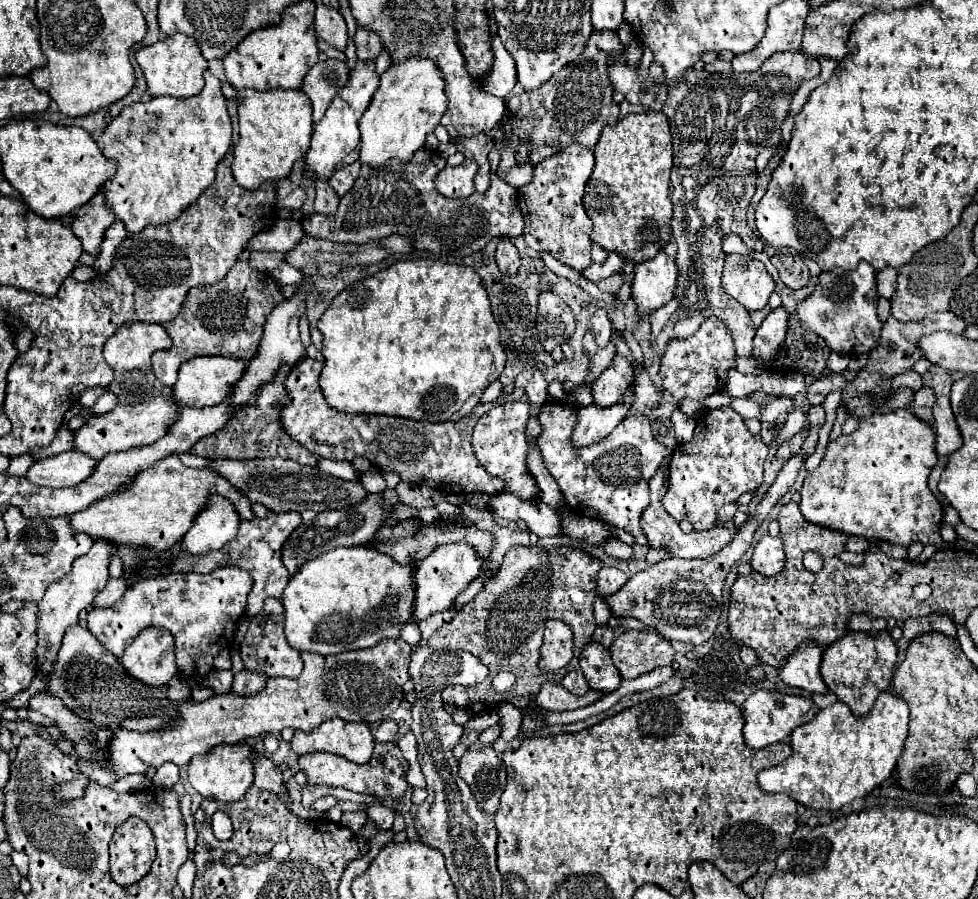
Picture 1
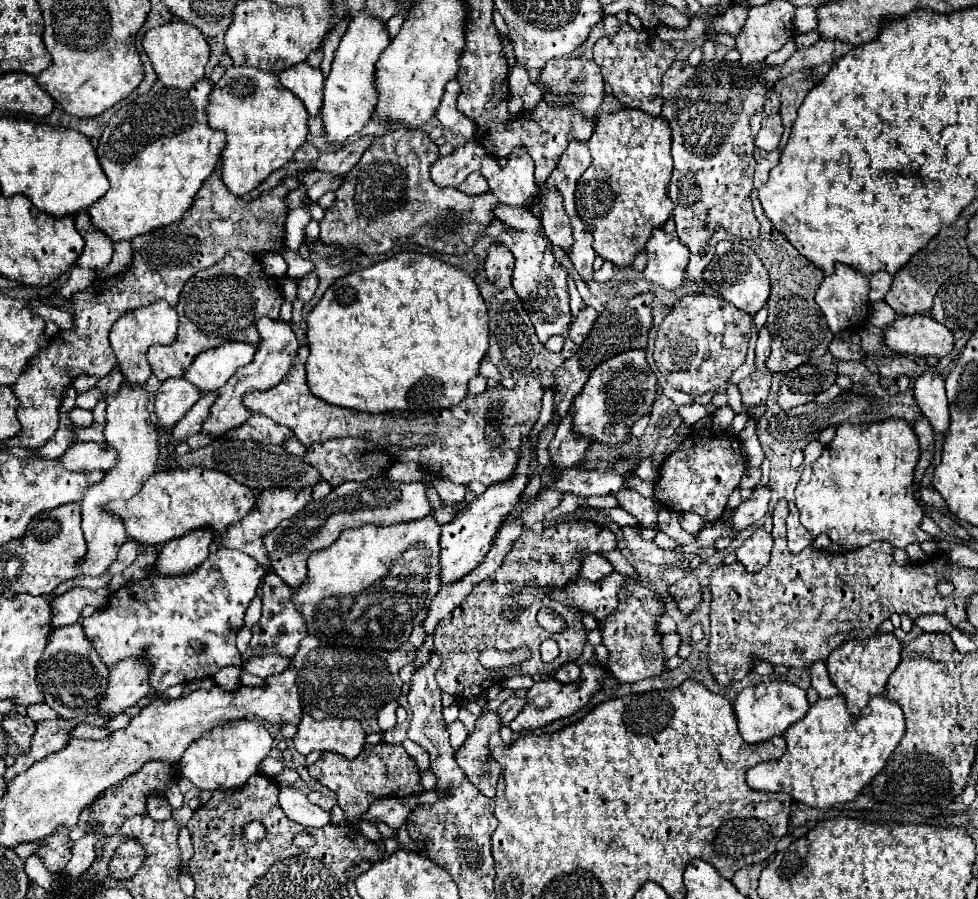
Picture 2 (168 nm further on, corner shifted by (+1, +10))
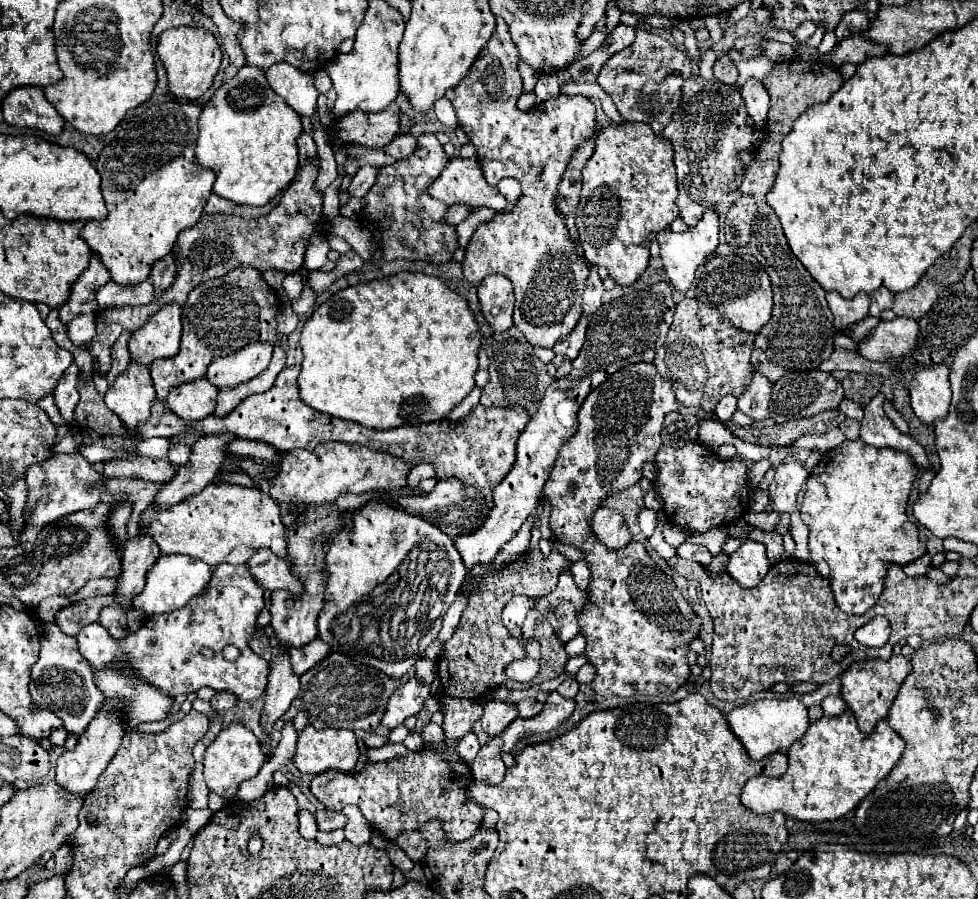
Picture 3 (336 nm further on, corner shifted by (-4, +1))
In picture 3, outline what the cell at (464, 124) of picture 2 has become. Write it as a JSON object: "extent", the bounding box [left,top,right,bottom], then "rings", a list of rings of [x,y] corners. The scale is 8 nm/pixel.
{"extent":[434,97,458,129],"rings":[[[444,97],[438,99],[436,105],[434,105],[434,111],[436,111],[436,117],[442,121],[442,125],[458,129],[458,125],[456,125],[456,113],[454,113],[452,103],[448,99],[444,99]]]}

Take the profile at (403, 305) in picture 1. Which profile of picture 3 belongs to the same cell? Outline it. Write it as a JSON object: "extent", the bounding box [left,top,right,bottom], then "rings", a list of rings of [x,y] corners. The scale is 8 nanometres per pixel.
{"extent":[298,271,478,431],"rings":[[[402,271],[392,277],[358,283],[332,295],[304,323],[300,335],[304,355],[298,375],[300,399],[314,411],[354,421],[376,431],[440,421],[476,385],[478,329],[468,303],[436,277]]]}

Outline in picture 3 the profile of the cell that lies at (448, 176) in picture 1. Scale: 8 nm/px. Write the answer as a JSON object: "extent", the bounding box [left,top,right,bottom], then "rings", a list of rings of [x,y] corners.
{"extent":[428,159,506,213],"rings":[[[450,159],[440,177],[428,187],[428,195],[444,201],[448,207],[462,203],[470,211],[488,207],[502,213],[506,209],[506,197],[484,181],[476,159]]]}

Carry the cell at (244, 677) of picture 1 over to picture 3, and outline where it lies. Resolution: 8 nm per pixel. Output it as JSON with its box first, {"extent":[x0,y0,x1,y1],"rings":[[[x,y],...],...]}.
{"extent":[290,637,330,675],"rings":[[[320,637],[312,639],[308,645],[302,645],[300,649],[290,649],[290,661],[294,665],[294,671],[298,675],[306,673],[308,669],[312,669],[314,665],[318,665],[328,653],[330,653],[330,645],[324,645],[324,641]]]}

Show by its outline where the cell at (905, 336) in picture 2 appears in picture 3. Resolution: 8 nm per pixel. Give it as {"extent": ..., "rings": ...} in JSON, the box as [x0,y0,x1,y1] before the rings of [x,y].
{"extent":[856,317,918,361],"rings":[[[896,317],[892,321],[880,321],[856,347],[864,359],[888,361],[892,357],[902,357],[916,345],[918,325],[914,319]]]}

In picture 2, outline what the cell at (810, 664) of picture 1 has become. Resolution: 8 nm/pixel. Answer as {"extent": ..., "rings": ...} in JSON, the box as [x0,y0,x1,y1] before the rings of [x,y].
{"extent":[807,662,839,698],"rings":[[[813,662],[809,668],[807,668],[807,674],[811,678],[811,688],[815,688],[819,692],[819,698],[829,698],[829,696],[835,696],[839,694],[839,690],[833,686],[833,682],[829,680],[829,674],[827,674],[827,668],[825,668],[825,662]]]}

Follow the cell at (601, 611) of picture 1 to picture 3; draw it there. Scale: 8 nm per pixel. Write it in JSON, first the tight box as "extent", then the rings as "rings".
{"extent":[566,635,586,659],"rings":[[[578,635],[576,639],[572,639],[572,641],[566,643],[566,653],[568,653],[568,657],[572,659],[572,657],[582,655],[582,653],[584,653],[584,647],[586,647],[586,639],[584,639],[582,635]]]}

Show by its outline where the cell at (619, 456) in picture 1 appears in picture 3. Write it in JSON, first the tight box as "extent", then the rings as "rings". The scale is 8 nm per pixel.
{"extent":[638,511,658,537],"rings":[[[642,511],[640,515],[638,515],[638,523],[640,523],[640,529],[644,531],[644,535],[646,537],[650,537],[652,533],[654,533],[654,527],[656,527],[656,517],[658,517],[658,513],[656,511]]]}

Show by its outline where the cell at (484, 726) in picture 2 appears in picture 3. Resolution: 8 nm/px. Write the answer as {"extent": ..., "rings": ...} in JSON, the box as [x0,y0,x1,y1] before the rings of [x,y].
{"extent":[480,699,518,737],"rings":[[[494,699],[484,705],[484,715],[482,715],[480,723],[482,723],[482,729],[490,737],[494,737],[496,733],[502,733],[516,717],[518,717],[518,709],[514,703]]]}

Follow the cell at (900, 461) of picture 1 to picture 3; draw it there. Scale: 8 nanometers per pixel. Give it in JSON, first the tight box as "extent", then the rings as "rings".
{"extent":[800,439,926,615],"rings":[[[856,439],[844,441],[838,449],[824,453],[806,479],[800,517],[810,529],[810,563],[824,579],[830,581],[834,601],[844,613],[862,615],[878,601],[884,589],[886,571],[892,563],[904,567],[906,563],[926,555],[926,545],[918,539],[918,527],[906,515],[908,495],[916,473],[918,469],[910,455],[888,447],[876,449],[866,445],[862,439]]]}

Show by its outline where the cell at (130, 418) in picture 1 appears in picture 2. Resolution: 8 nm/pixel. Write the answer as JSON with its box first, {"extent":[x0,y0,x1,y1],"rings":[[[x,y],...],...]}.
{"extent":[155,378,201,428],"rings":[[[171,378],[155,392],[155,416],[161,428],[175,426],[185,412],[201,398],[197,388],[183,378]]]}

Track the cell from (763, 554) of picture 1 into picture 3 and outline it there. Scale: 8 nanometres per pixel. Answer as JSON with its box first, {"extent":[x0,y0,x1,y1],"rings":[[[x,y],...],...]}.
{"extent":[726,539,770,587],"rings":[[[750,539],[728,555],[726,561],[726,573],[742,587],[756,587],[768,569],[770,561],[766,557],[766,547]]]}

